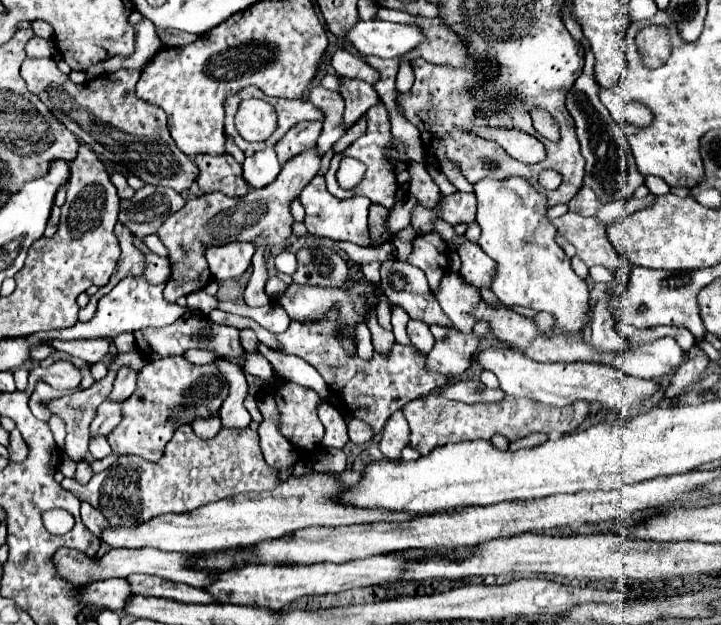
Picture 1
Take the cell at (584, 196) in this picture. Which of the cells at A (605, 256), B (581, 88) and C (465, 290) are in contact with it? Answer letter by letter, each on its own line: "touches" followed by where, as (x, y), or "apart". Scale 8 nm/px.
A: touches (579, 214)
B: touches (594, 192)
C: apart

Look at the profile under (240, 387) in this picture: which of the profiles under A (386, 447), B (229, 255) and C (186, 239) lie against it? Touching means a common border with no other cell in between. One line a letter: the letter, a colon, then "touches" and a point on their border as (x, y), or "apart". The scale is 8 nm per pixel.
A: apart
B: apart
C: apart

